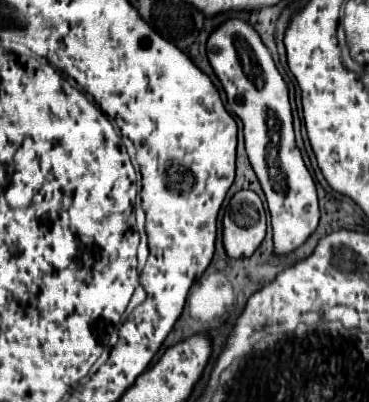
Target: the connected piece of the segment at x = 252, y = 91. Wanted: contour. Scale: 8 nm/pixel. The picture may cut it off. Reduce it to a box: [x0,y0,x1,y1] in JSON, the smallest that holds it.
[207,19,319,255]

